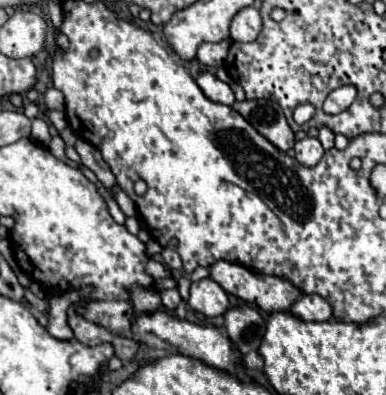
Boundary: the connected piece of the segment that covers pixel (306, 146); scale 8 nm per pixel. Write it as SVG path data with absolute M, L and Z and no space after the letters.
M303 138L303 140L299 140L295 144L295 152L297 152L295 158L303 166L315 166L325 154L325 150L323 150L323 146L321 146L321 142L317 138Z

